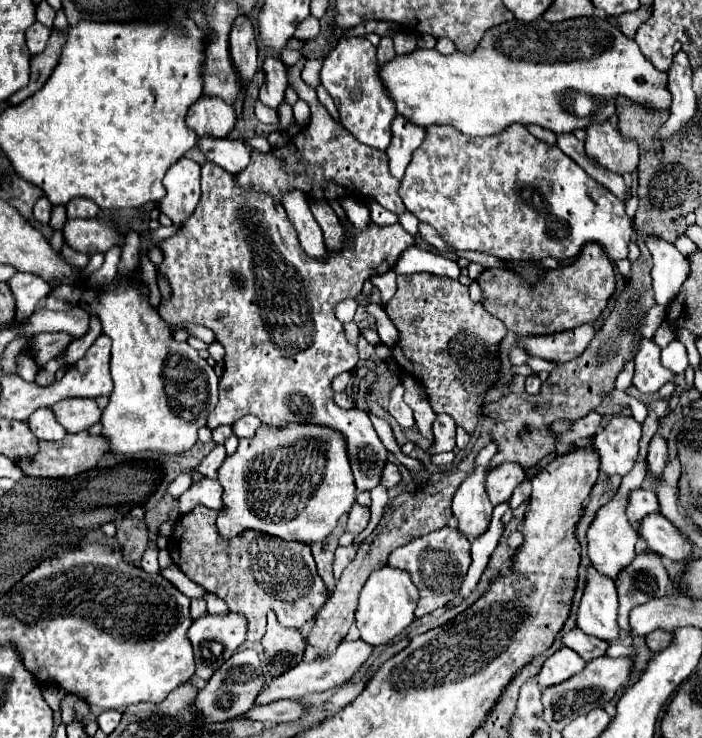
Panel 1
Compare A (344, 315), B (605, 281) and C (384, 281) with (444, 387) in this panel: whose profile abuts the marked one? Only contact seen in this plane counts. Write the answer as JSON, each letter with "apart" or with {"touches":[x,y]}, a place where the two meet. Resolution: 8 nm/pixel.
{"A":"apart","B":{"touches":[495,317]},"C":{"touches":[395,291]}}

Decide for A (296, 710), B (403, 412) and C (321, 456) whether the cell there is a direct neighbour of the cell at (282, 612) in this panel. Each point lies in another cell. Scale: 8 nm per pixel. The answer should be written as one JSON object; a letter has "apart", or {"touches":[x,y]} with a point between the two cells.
{"A":"apart","B":"apart","C":{"touches":[256,532]}}

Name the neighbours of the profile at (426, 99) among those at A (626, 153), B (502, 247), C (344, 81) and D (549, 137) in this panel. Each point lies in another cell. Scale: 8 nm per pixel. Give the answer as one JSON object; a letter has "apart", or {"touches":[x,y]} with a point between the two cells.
{"A":{"touches":[600,123]},"B":{"touches":[472,135]},"C":{"touches":[387,90]},"D":{"touches":[543,127]}}

